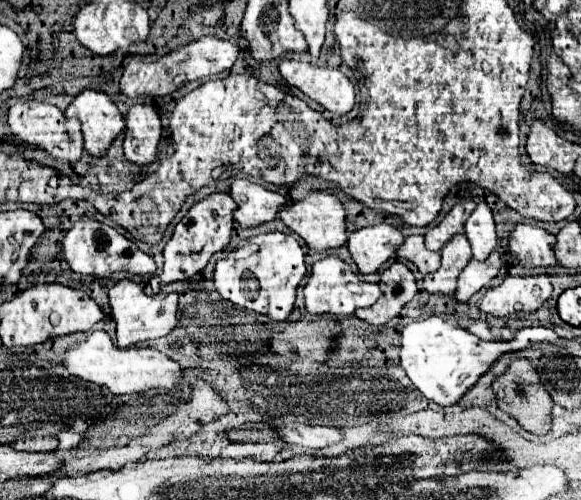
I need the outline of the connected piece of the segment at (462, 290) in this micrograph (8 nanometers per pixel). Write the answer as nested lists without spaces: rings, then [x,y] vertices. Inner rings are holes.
[[[493,251],[489,255],[489,259],[485,261],[477,261],[477,259],[471,259],[465,269],[461,271],[459,279],[457,279],[457,291],[455,291],[455,297],[459,301],[469,301],[469,297],[473,293],[477,293],[481,287],[487,287],[489,281],[493,277],[497,277],[499,273],[499,267],[501,267],[501,259],[499,259],[499,253]]]

